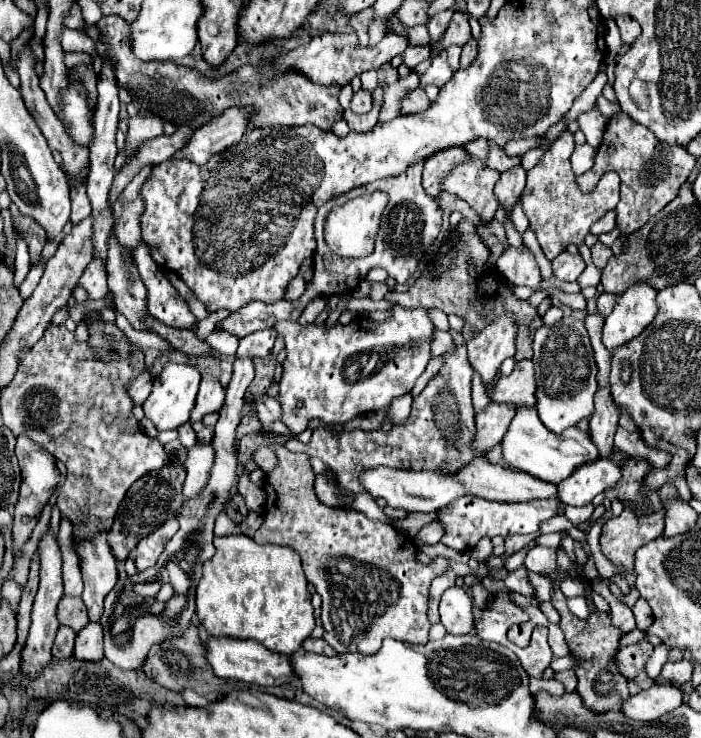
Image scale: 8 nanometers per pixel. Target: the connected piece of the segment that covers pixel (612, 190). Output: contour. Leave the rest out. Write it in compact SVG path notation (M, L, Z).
M567 129L563 135L545 151L539 159L543 163L535 165L535 177L529 177L527 195L527 217L537 233L539 245L547 259L555 259L569 243L581 245L589 227L607 211L611 211L619 201L619 175L607 173L601 177L599 185L591 193L581 193L575 183L575 173L571 171L571 153L575 149L573 133Z

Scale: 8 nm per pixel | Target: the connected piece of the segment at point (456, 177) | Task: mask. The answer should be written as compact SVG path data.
M469 157L457 163L441 181L441 191L467 201L485 221L491 221L497 211L493 195L495 179L497 171L487 169L479 159Z

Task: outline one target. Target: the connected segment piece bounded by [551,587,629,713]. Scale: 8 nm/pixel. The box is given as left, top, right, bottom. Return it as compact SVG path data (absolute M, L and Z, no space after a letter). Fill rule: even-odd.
M555 587L551 603L561 615L561 629L565 633L567 643L569 643L571 655L579 661L579 665L575 667L575 675L579 679L577 695L583 699L583 705L593 713L621 711L623 703L629 699L627 697L629 695L627 679L623 675L619 675L617 663L615 663L615 655L619 651L619 639L621 639L623 631L613 627L611 617L607 613L597 611L587 621L581 621L575 615L571 615L571 611L565 605L565 595L561 593L559 587Z

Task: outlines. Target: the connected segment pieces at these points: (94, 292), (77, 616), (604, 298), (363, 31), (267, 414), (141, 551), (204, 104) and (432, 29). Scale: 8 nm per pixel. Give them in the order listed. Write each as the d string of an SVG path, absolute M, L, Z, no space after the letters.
M93 259L87 265L79 279L79 287L83 287L91 299L103 299L103 295L107 295L107 271L99 259Z
M63 597L59 603L59 609L57 609L57 619L61 625L71 627L75 633L81 631L89 623L87 609L85 609L81 597Z
M601 293L599 299L597 299L597 309L603 313L603 315L609 315L609 311L613 309L617 301L617 295L609 295L609 293Z
M373 9L361 11L361 13L351 17L351 25L357 31L357 37L363 37L363 43L367 41L367 27L369 27L371 21L373 21Z
M259 395L259 397L255 397L253 401L255 401L255 407L257 407L259 419L261 419L261 423L263 423L265 427L267 427L269 423L279 421L279 403L277 403L277 399L267 397L267 395Z
M171 517L153 535L149 535L141 543L137 543L137 547L135 547L135 567L137 567L137 571L145 571L145 569L149 569L157 563L157 559L163 553L167 541L177 533L177 529L179 529L179 521L175 517Z
M125 19L119 21L99 21L105 43L117 53L117 81L133 97L133 105L139 109L149 109L157 115L163 115L163 121L179 125L201 127L211 121L215 115L221 115L231 105L255 105L259 111L251 119L253 127L297 127L297 125L315 125L323 131L343 117L343 109L337 101L339 87L317 87L303 75L283 73L271 83L257 73L255 65L243 65L237 73L229 73L221 79L209 81L201 73L179 67L173 61L141 61L131 51L131 27Z
M443 11L443 13L435 15L435 17L427 23L427 29L429 29L429 35L431 35L431 45L437 43L437 41L443 37L443 33L445 33L445 29L447 29L447 23L449 23L451 15L453 15L453 11Z

